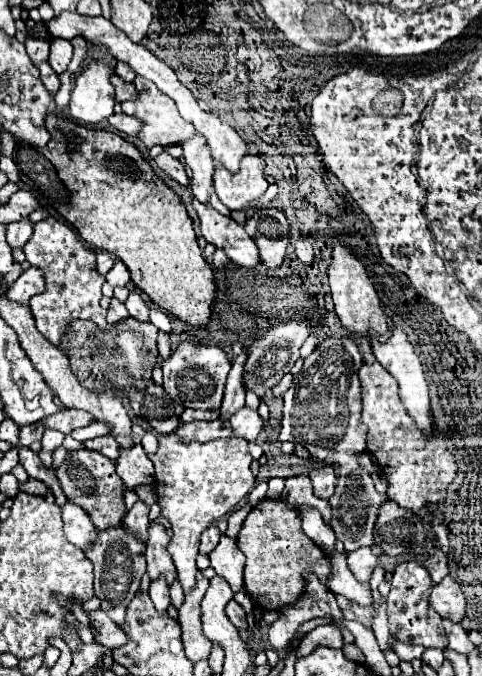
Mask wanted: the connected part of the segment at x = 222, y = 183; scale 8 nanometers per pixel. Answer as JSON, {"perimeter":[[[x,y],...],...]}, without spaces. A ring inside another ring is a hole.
{"perimeter":[[[250,152],[242,158],[240,170],[236,174],[228,172],[222,164],[216,166],[214,190],[228,210],[242,210],[248,206],[248,202],[260,198],[266,188],[268,182],[264,176],[264,164]]]}

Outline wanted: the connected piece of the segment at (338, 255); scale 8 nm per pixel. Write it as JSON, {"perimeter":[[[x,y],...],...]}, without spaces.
{"perimeter":[[[342,242],[332,244],[332,262],[328,266],[328,280],[334,300],[334,312],[338,314],[342,326],[360,336],[366,336],[366,330],[378,330],[378,334],[386,338],[386,330],[388,330],[386,314],[380,308],[380,300],[368,278],[368,272],[364,264],[354,256],[354,252],[346,248]]]}

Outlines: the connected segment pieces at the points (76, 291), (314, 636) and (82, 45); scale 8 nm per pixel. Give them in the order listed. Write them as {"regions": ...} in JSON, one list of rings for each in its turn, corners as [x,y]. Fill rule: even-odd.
{"regions":[[[[48,216],[34,226],[34,234],[22,250],[32,266],[44,270],[46,290],[30,300],[30,308],[38,330],[54,346],[60,346],[72,320],[92,320],[100,330],[108,328],[106,310],[100,306],[104,276],[96,270],[96,252],[84,246],[84,242],[70,226],[56,220],[54,216]]],[[[318,626],[314,628],[298,646],[298,656],[310,654],[314,646],[330,646],[330,648],[342,648],[342,632],[334,626]]],[[[74,38],[72,46],[74,46],[74,56],[72,56],[72,62],[70,62],[68,70],[72,74],[76,74],[80,70],[80,66],[82,66],[84,58],[86,58],[86,40],[84,38]]]]}

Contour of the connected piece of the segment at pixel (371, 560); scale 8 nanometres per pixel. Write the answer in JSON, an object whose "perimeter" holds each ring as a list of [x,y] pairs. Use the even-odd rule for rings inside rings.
{"perimeter":[[[358,548],[354,552],[348,552],[348,566],[358,582],[368,582],[376,564],[378,556],[372,548]]]}

